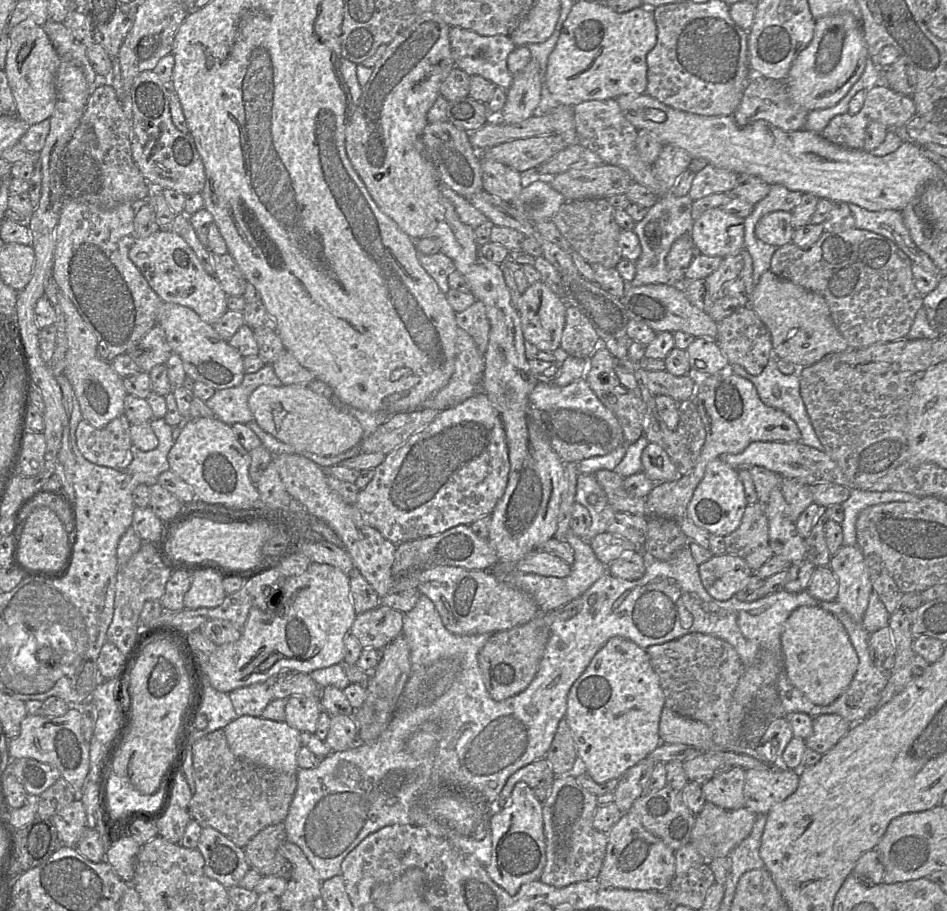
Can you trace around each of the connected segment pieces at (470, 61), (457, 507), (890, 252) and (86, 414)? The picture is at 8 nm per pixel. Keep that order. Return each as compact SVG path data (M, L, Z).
M453 26L449 32L451 51L454 64L469 76L479 75L490 80L498 87L508 90L513 81L513 75L508 69L507 59L516 45L509 36L483 36L462 27Z
M478 392L464 402L441 411L427 427L416 432L404 444L386 454L384 461L374 468L374 470L374 477L360 490L355 505L360 511L364 522L377 529L383 537L393 544L399 545L406 541L435 536L460 524L470 525L479 518L491 514L495 505L503 496L507 486L510 461L506 434L500 415L487 395L483 392Z
M864 229L824 231L808 250L798 248L793 243L777 247L771 258L770 271L778 277L822 295L837 329L852 349L906 338L917 312L923 308L924 296L915 286L909 257L891 240Z
M58 291L58 302L65 318L67 351L63 374L71 383L80 405L84 420L95 428L103 428L124 412L124 399L127 392L123 379L113 369L110 362L103 360L97 353L97 340L87 327L73 303Z

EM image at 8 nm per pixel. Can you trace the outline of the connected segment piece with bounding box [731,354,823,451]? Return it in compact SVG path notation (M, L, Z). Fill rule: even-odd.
M772 354L759 375L749 374L737 364L731 366L734 374L754 384L759 398L766 406L785 412L797 424L801 433L800 442L823 451L800 394L800 377L782 373L777 367L778 359Z

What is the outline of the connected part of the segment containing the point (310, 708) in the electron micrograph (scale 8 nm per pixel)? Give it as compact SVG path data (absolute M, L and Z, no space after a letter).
M293 695L286 699L285 721L300 732L315 733L322 710L320 701L305 695Z

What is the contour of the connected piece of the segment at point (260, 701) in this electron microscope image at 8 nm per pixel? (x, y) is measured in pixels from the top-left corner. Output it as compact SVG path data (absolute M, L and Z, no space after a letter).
M272 680L240 687L228 693L237 716L261 717L264 708L274 698Z

